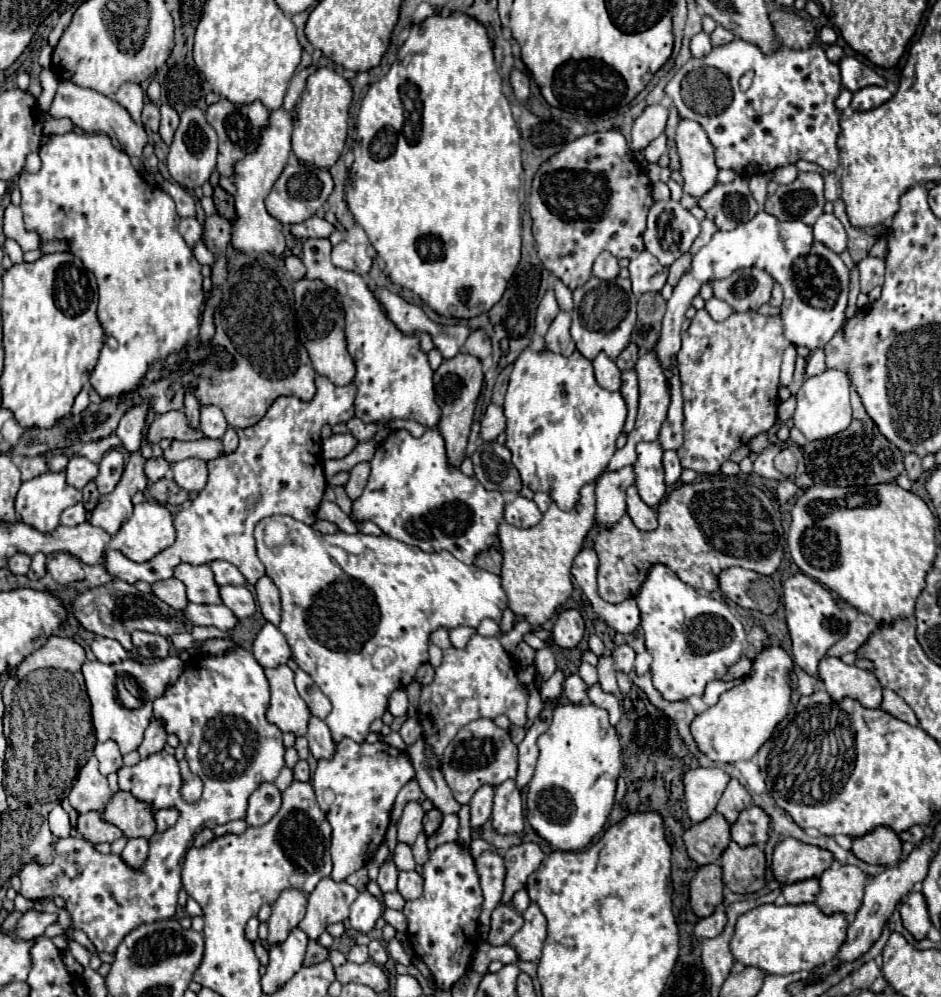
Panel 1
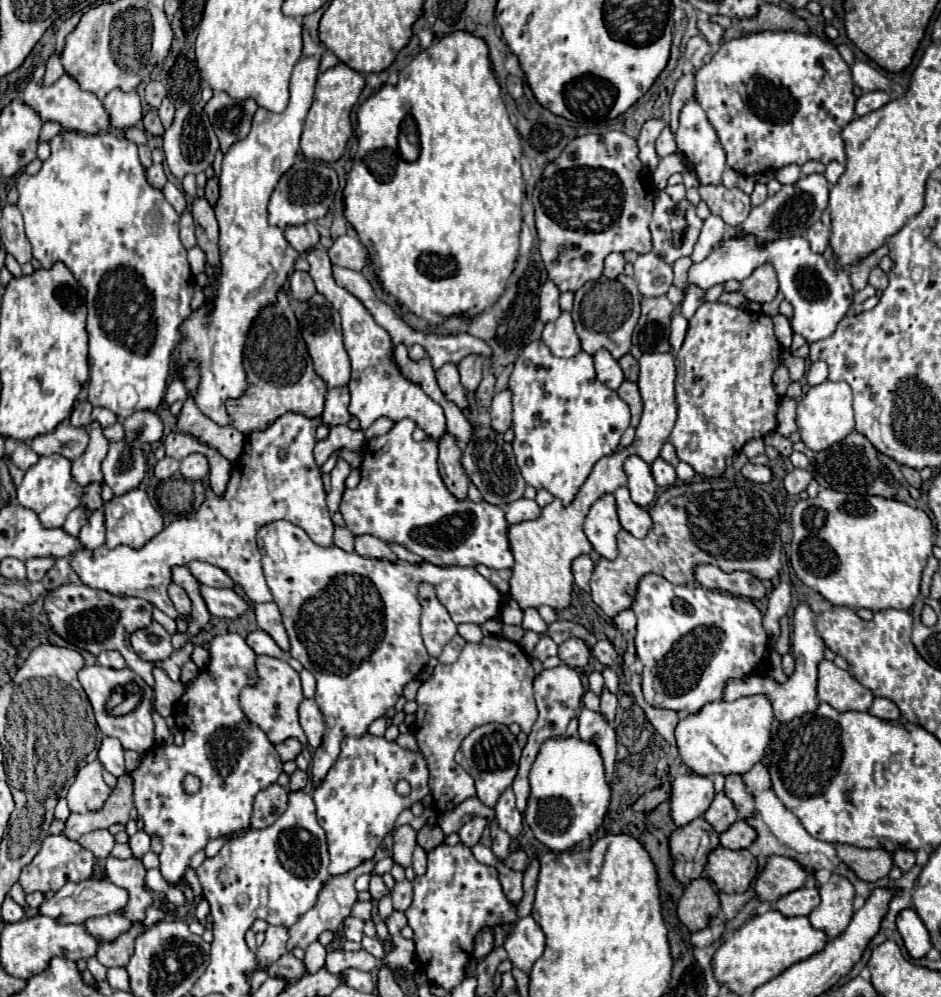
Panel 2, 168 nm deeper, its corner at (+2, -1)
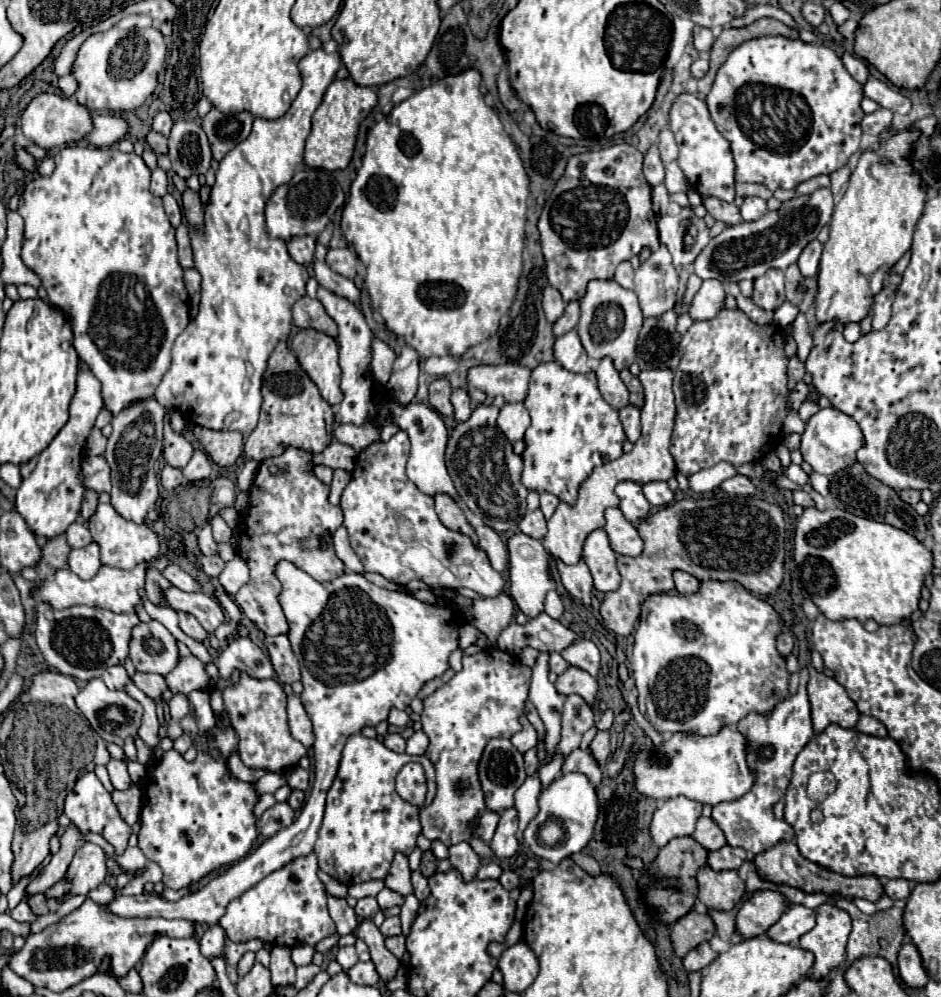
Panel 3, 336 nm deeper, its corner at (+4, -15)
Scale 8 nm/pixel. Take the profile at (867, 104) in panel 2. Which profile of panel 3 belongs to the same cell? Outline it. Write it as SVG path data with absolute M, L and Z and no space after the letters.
M879 108L879 110L863 116L863 120L861 120L861 130L863 130L865 134L879 136L881 132L887 130L887 126L891 126L891 118L893 118L893 114L891 114L887 108Z

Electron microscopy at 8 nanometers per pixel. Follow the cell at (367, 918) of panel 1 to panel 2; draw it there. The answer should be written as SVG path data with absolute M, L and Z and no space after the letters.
M345 918L345 938L353 942L361 942L363 938L363 920L361 918Z

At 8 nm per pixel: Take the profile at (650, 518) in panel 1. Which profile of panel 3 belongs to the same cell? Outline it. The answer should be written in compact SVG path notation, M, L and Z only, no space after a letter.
M607 508L605 510L605 530L611 540L611 548L617 554L625 556L639 556L643 550L643 540L637 532L637 528L623 516L619 508Z

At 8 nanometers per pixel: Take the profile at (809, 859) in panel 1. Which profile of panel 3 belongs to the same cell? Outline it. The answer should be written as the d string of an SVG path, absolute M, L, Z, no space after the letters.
M775 890L755 892L751 898L745 900L741 910L737 912L737 932L743 938L765 936L765 932L779 920L785 908L787 902L783 894Z

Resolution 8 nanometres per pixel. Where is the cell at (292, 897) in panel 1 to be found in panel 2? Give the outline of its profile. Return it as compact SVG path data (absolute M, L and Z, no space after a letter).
M269 926L265 932L265 942L257 950L257 968L267 970L269 964L277 962L287 950L285 950L285 938L287 938L287 928L283 926Z

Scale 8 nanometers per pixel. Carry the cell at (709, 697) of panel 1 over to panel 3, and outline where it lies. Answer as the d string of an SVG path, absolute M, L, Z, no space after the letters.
M801 666L799 676L801 680L799 680L799 690L795 696L789 696L783 702L775 704L771 712L765 712L765 714L749 712L743 720L739 720L739 724L735 724L735 728L741 734L745 734L745 738L749 740L747 762L757 772L757 780L751 786L751 790L739 800L717 804L713 808L711 818L725 832L727 844L741 846L749 854L761 854L767 848L773 848L781 840L793 840L793 828L785 820L777 820L773 816L773 804L783 798L789 786L791 766L795 762L795 756L803 750L803 746L815 734L811 724L811 704L807 696L809 666Z

